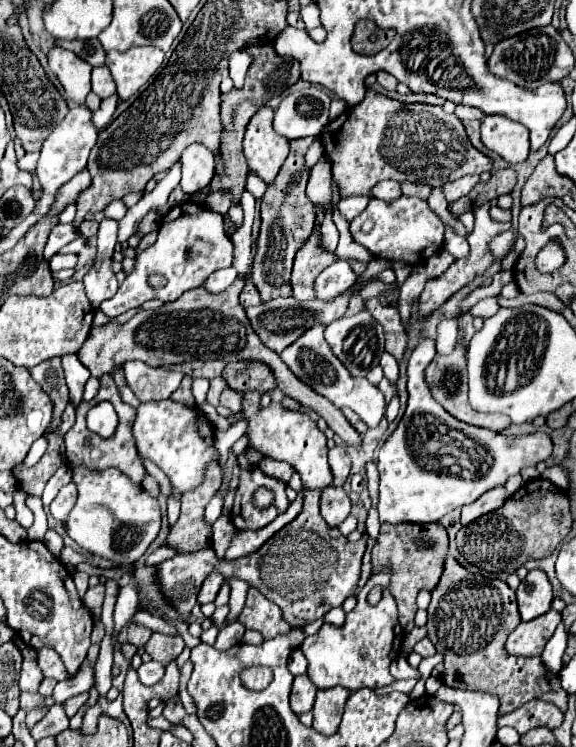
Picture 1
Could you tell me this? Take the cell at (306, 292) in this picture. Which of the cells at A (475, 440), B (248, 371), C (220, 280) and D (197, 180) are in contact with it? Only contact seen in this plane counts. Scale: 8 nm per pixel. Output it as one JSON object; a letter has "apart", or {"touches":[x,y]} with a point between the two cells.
{"A":"apart","B":"apart","C":"apart","D":"apart"}

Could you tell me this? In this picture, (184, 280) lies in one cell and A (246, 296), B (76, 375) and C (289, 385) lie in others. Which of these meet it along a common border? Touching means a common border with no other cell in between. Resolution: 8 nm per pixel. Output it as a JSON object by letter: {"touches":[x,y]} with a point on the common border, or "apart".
{"A":"apart","B":"apart","C":{"touches":[182,293]}}

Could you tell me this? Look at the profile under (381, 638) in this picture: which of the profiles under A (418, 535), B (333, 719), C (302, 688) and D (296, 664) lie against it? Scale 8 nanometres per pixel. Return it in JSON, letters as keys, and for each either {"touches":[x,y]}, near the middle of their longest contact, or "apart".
{"A":{"touches":[389,582]},"B":{"touches":[334,687]},"C":{"touches":[312,681]},"D":{"touches":[306,659]}}

